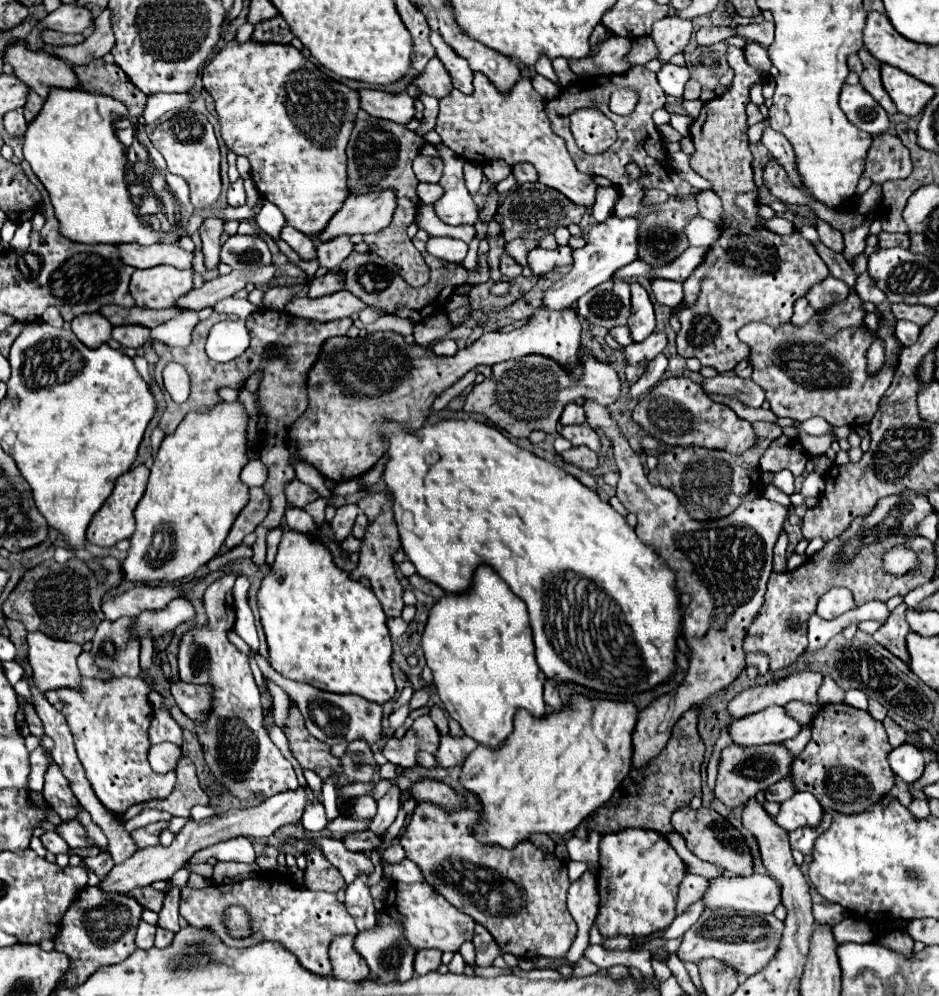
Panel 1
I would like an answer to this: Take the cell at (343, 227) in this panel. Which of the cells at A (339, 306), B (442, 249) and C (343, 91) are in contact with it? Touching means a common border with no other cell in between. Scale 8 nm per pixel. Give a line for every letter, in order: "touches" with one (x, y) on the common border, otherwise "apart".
A: apart
B: apart
C: touches (333, 215)

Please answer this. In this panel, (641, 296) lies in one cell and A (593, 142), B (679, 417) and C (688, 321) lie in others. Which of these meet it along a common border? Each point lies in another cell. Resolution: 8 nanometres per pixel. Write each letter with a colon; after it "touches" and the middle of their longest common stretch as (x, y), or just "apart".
A: apart
B: apart
C: apart

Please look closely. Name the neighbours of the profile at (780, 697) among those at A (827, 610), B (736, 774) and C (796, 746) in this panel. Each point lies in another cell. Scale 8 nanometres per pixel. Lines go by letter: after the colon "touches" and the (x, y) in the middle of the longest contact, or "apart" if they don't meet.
A: apart
B: apart
C: apart

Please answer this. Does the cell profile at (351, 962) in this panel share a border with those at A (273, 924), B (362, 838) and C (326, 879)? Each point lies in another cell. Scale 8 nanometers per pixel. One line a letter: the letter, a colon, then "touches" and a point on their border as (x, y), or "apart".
A: touches (330, 943)
B: apart
C: apart

